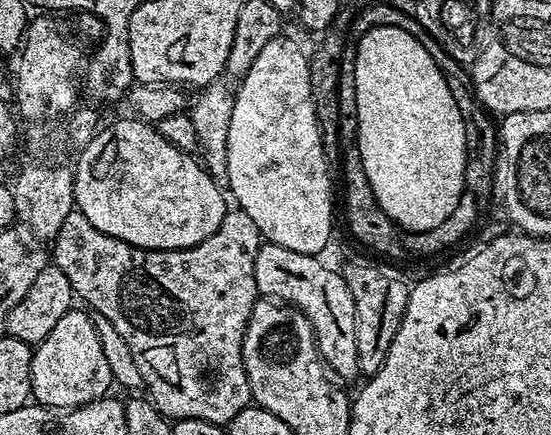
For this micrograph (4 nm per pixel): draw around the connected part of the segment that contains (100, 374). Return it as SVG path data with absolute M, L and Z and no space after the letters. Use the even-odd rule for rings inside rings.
M67 310L65 316L57 320L53 332L34 347L31 355L31 398L55 412L75 410L78 406L95 402L113 386L111 369L103 352L104 339L95 331L92 315L83 310Z

